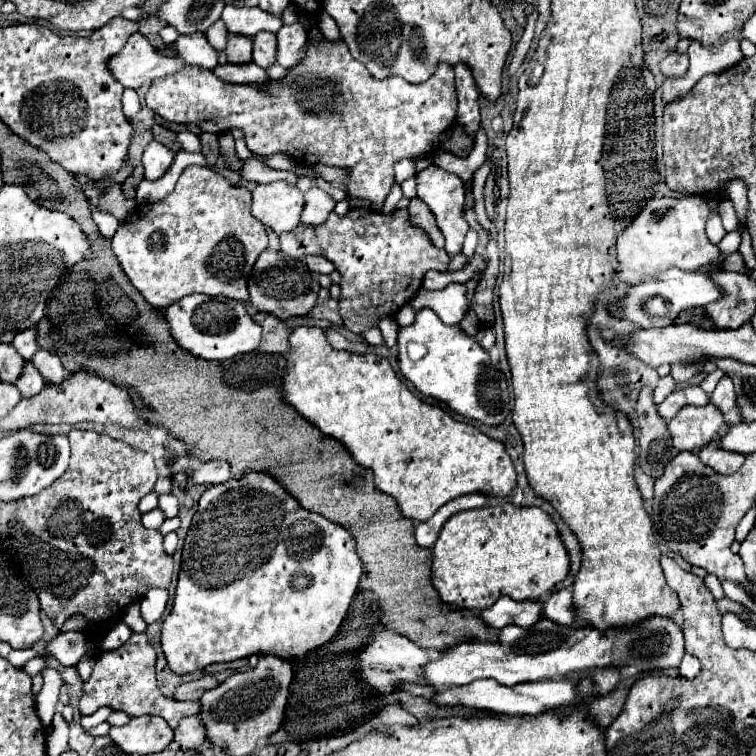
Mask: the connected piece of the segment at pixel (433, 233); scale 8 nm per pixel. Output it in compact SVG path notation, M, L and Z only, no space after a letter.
M410 199L410 205L408 205L408 211L410 211L410 219L414 225L422 227L428 237L432 239L432 243L436 247L444 247L444 237L442 237L442 231L438 231L438 223L434 221L434 215L430 213L428 205L422 201L422 199Z

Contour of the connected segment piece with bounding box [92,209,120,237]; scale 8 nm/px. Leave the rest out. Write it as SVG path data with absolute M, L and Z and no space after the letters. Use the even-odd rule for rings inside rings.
M98 209L92 211L92 219L96 221L96 225L98 225L98 229L100 229L100 233L102 233L104 237L112 237L112 235L116 233L118 225L120 225L112 215L102 213L102 211L98 211Z

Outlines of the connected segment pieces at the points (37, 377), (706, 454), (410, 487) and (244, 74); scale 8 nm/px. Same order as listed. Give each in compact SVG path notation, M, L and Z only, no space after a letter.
M26 361L26 365L22 367L22 377L18 377L14 385L20 389L22 397L32 397L40 393L46 383L44 383L44 377L38 373L38 369L30 361Z
M710 443L698 451L698 457L704 465L710 465L718 473L734 473L744 463L744 457L740 453L726 453L726 449L714 449L714 445Z
M296 327L290 335L290 347L292 351L288 353L288 367L286 367L286 377L284 377L284 399L294 405L298 409L298 413L302 413L304 419L308 419L310 423L314 423L324 435L330 435L338 441L342 441L346 445L346 449L352 453L352 457L362 465L362 467L368 467L374 471L374 483L380 491L392 495L398 503L398 507L402 509L402 513L410 519L416 519L416 521L426 521L430 519L438 507L442 507L446 501L454 499L454 497L460 497L464 493L488 493L488 495L510 495L512 489L516 487L516 471L514 471L514 463L510 459L510 455L506 453L506 447L502 441L498 439L490 439L486 437L484 433L480 433L476 427L468 425L468 423L460 423L460 421L454 421L444 409L440 407L434 407L434 405L428 405L424 401L420 401L418 397L414 397L410 393L410 389L398 379L398 375L392 371L392 367L388 365L386 359L382 357L376 357L372 353L368 355L358 355L358 353L350 353L350 351L334 351L334 347L326 341L326 333L320 329L320 327Z
M250 61L250 65L234 65L234 63L224 63L224 65L216 65L214 75L220 77L222 81L228 83L256 83L262 85L264 81L268 81L268 75L264 69L260 69L258 65L254 65L254 61Z

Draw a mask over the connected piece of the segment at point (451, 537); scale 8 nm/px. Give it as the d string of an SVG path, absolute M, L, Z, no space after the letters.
M510 501L452 515L434 543L434 587L442 601L482 611L502 595L514 601L544 599L570 573L570 555L558 527L540 507L516 507Z

